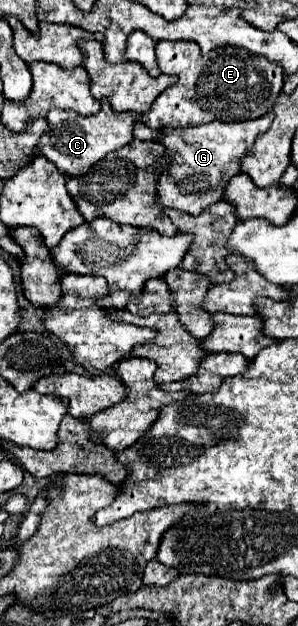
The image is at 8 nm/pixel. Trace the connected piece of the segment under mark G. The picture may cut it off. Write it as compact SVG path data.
M268 111L264 117L244 123L208 123L188 129L162 129L162 145L172 157L170 169L160 177L160 203L164 207L180 209L192 215L204 213L210 205L224 199L228 181L242 171L242 157L254 147L256 137L268 131L274 113Z

